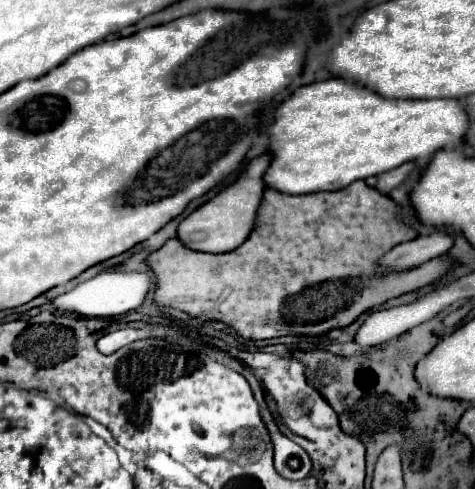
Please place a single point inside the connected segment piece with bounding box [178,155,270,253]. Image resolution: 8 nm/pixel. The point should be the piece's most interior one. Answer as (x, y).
(226, 221)

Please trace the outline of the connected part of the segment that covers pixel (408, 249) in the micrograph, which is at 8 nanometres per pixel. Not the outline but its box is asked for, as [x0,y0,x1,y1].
[380,231,454,269]

